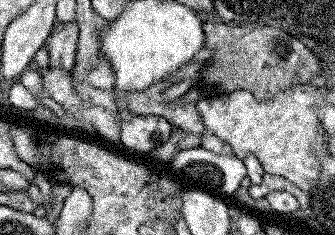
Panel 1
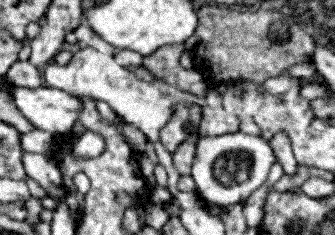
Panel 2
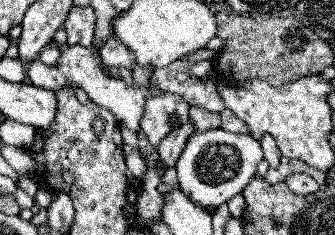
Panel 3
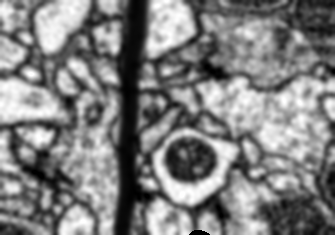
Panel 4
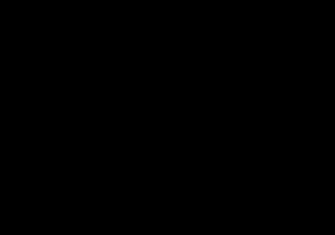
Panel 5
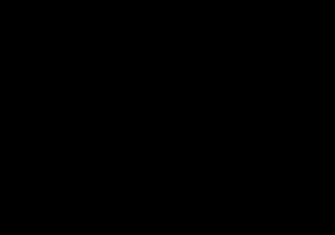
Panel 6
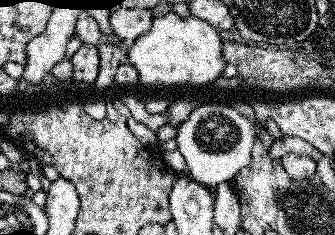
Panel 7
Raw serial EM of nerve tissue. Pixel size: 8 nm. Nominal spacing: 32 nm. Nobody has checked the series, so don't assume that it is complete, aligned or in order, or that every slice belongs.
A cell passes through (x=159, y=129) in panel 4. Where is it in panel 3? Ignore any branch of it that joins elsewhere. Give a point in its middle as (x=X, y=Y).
(x=170, y=150)

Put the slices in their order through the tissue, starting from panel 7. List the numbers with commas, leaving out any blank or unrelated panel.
7, 4, 1, 3, 2

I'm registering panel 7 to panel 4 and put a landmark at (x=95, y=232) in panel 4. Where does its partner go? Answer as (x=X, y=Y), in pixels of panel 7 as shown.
(x=75, y=209)

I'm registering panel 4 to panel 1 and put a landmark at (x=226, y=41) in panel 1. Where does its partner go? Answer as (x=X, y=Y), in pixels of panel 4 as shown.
(x=222, y=28)

